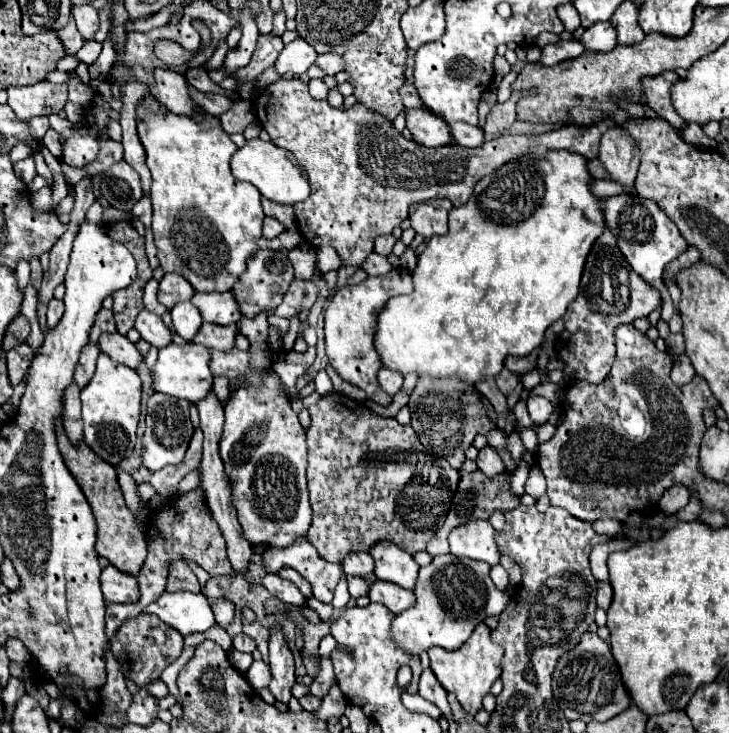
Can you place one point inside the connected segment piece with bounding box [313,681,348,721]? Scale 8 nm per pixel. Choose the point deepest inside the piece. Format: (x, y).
(334, 704)

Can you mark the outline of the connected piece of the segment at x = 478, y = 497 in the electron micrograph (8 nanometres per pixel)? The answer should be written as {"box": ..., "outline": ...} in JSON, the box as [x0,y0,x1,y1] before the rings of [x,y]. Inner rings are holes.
{"box":[427,470,519,558],"outline":[[[481,470],[473,472],[473,474],[467,474],[467,472],[461,472],[461,482],[459,482],[459,490],[455,492],[455,498],[453,498],[453,504],[451,504],[451,510],[445,518],[445,524],[435,532],[435,536],[427,542],[427,552],[431,558],[439,556],[439,554],[445,554],[447,552],[447,536],[449,532],[455,528],[455,526],[461,526],[463,522],[467,520],[489,520],[489,516],[495,512],[495,508],[501,508],[503,512],[509,510],[509,508],[515,508],[519,506],[519,498],[515,498],[511,492],[509,492],[509,482],[507,482],[507,474],[499,474],[499,478],[493,478],[489,480],[487,476],[481,474]]]}

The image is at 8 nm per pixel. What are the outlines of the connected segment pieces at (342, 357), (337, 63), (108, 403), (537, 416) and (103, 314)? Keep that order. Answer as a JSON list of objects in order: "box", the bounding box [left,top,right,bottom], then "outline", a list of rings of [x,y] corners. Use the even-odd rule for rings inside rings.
[{"box":[325,268,411,406],"outline":[[[393,268],[383,276],[369,276],[357,286],[339,288],[325,310],[325,346],[329,364],[345,382],[359,386],[371,400],[375,400],[381,406],[389,406],[393,398],[387,392],[383,392],[377,382],[377,372],[383,368],[381,356],[373,340],[377,332],[377,316],[389,298],[409,294],[411,290],[411,272],[407,268]]]},{"box":[315,54,345,74],"outline":[[[321,54],[321,56],[317,56],[315,64],[325,74],[337,74],[337,72],[345,70],[345,62],[343,62],[343,58],[339,58],[339,54]]]},{"box":[81,354,141,466],"outline":[[[99,354],[97,370],[91,382],[81,390],[85,442],[111,466],[117,466],[123,458],[129,458],[137,442],[137,424],[141,416],[141,378],[129,366],[115,364],[107,354]]]},{"box":[527,394,557,426],"outline":[[[529,394],[527,398],[527,410],[529,410],[529,416],[531,420],[539,426],[539,424],[545,424],[549,420],[549,416],[557,410],[549,400],[545,400],[543,396],[535,396],[535,394]]]},{"box":[89,310,115,344],"outline":[[[99,310],[97,318],[95,318],[95,324],[93,324],[93,330],[91,330],[91,336],[89,336],[89,342],[97,344],[97,338],[103,332],[115,332],[115,320],[113,320],[111,310]]]}]

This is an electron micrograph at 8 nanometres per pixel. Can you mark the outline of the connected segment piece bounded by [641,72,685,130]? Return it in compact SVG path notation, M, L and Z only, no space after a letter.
M663 72L657 74L655 78L647 76L641 80L641 92L651 110L655 110L671 126L681 130L685 128L685 122L679 118L679 114L675 114L675 108L671 104L671 86L677 82L677 78L679 76L675 72Z

